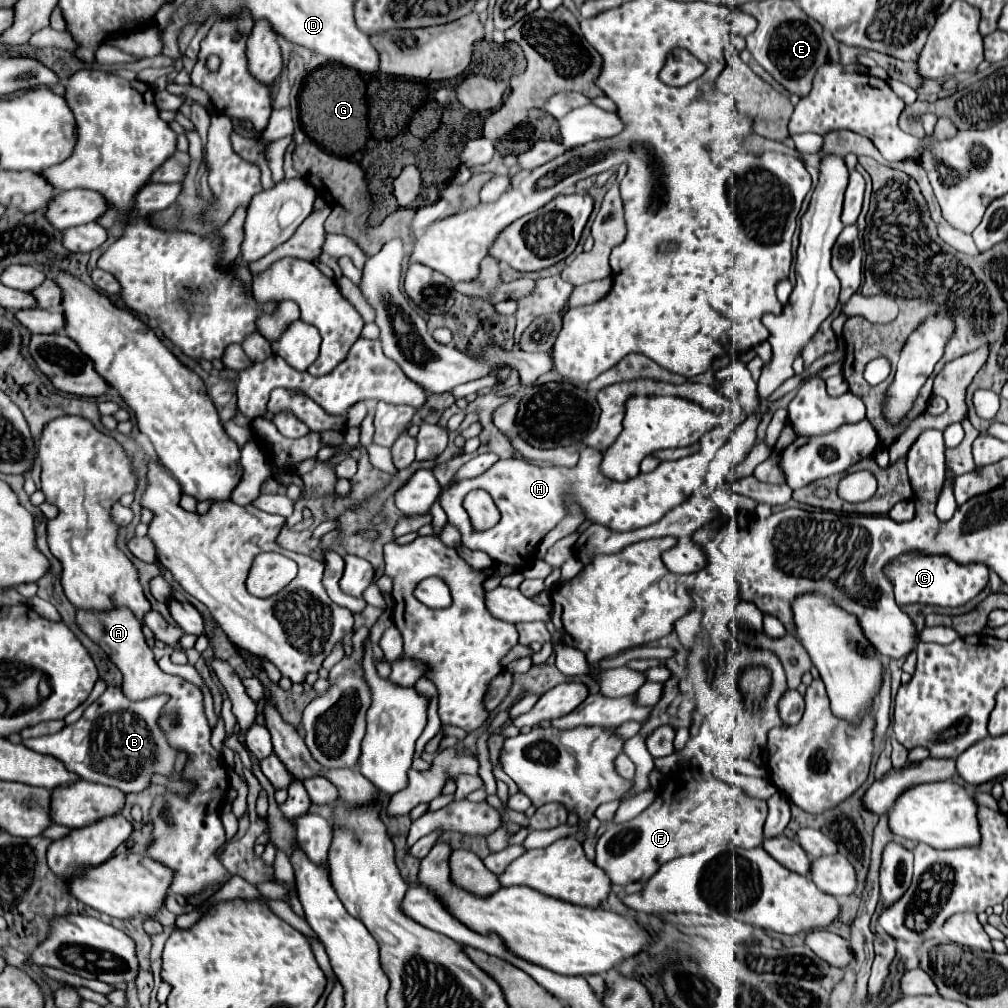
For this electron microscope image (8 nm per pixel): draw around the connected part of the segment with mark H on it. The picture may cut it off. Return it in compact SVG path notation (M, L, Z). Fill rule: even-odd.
M581 445L581 459L573 469L567 467L539 467L523 459L501 459L483 475L473 479L461 479L451 483L441 493L441 507L447 515L447 523L461 533L461 545L471 551L483 551L497 565L513 565L519 569L529 567L535 561L539 541L555 529L567 515L569 505L577 505L583 511L585 521L605 525L613 531L633 531L659 521L669 509L689 499L705 479L705 457L701 453L683 457L679 461L665 461L653 473L639 473L639 477L627 483L613 481L601 473L601 451ZM471 489L485 489L497 505L501 519L487 531L477 531L463 507L463 499Z

